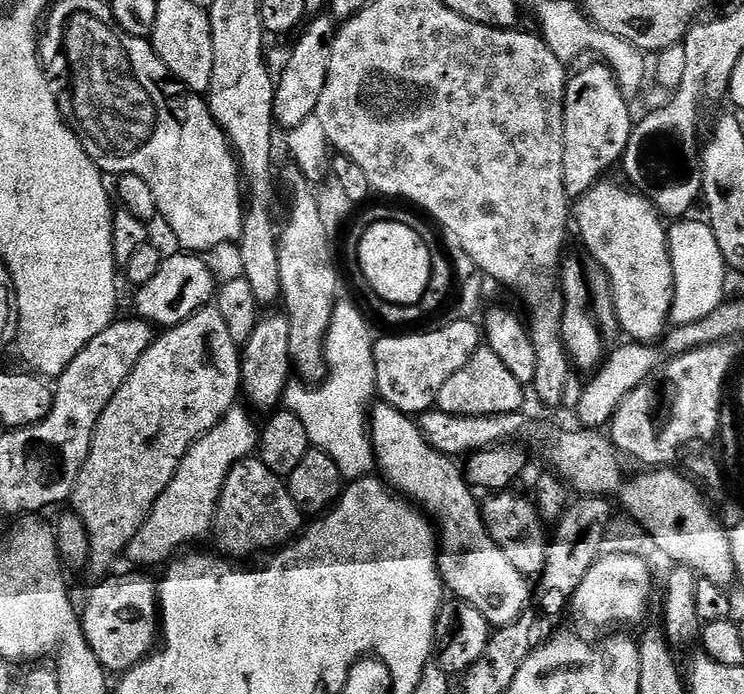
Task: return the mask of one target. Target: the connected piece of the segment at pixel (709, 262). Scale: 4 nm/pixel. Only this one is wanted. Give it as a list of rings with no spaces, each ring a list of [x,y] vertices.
[[[690,219],[675,221],[668,228],[668,253],[671,269],[674,270],[675,286],[669,321],[675,327],[690,325],[709,317],[726,300],[724,292],[728,267],[718,240],[707,221]]]

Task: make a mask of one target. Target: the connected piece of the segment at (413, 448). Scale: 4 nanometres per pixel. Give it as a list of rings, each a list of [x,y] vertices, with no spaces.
[[[376,402],[371,405],[370,435],[372,437],[372,452],[374,453],[374,455],[376,455],[376,468],[378,469],[379,475],[382,477],[384,483],[387,484],[393,492],[403,496],[405,500],[415,504],[417,508],[427,513],[427,515],[434,521],[435,527],[438,529],[440,577],[444,579],[445,589],[447,589],[447,591],[451,593],[451,595],[453,592],[454,595],[452,596],[455,597],[457,601],[468,603],[471,607],[474,607],[474,609],[478,610],[478,614],[480,615],[480,617],[484,619],[486,623],[488,623],[493,629],[505,628],[506,626],[510,626],[511,624],[516,624],[520,615],[522,615],[523,612],[529,611],[530,605],[533,603],[533,585],[530,583],[529,577],[525,576],[524,573],[518,571],[514,566],[514,562],[510,562],[510,558],[506,558],[506,554],[502,554],[502,550],[488,536],[488,531],[486,530],[486,526],[484,525],[484,514],[481,505],[478,503],[478,500],[476,504],[477,493],[470,487],[465,473],[461,471],[461,469],[460,472],[458,469],[456,469],[457,461],[453,459],[453,457],[443,456],[441,452],[438,452],[431,446],[429,446],[426,440],[422,438],[419,423],[417,423],[417,421],[413,419],[413,417],[408,416],[404,412],[399,412],[397,408],[392,408],[391,406],[383,402]]]

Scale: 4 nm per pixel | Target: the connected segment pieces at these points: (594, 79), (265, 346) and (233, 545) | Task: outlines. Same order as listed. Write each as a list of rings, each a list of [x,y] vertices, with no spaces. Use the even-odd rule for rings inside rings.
[[[603,62],[588,64],[581,72],[567,77],[564,86],[564,153],[562,154],[562,182],[569,198],[579,198],[595,184],[609,175],[612,167],[619,165],[630,142],[634,115],[628,109],[629,99],[616,82],[611,69]]]
[[[277,310],[273,316],[261,315],[259,322],[254,326],[254,334],[250,334],[248,341],[240,348],[240,390],[243,399],[248,399],[247,403],[253,409],[261,408],[264,414],[281,407],[284,391],[294,376],[289,333],[290,323],[285,313]]]
[[[249,458],[229,467],[228,477],[220,491],[220,500],[216,503],[216,518],[211,535],[216,536],[216,544],[225,557],[252,556],[259,548],[276,550],[289,543],[301,531],[300,519],[302,519],[300,507],[296,505],[294,498],[290,498],[287,483],[281,477],[275,476],[258,458]]]

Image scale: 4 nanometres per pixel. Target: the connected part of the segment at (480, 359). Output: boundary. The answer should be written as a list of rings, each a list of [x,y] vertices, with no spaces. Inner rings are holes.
[[[487,346],[481,348],[473,354],[470,362],[462,366],[438,390],[438,398],[435,407],[446,414],[455,416],[493,416],[494,414],[510,414],[520,412],[524,404],[525,385],[522,385],[510,374],[501,358],[494,354],[494,350]]]

